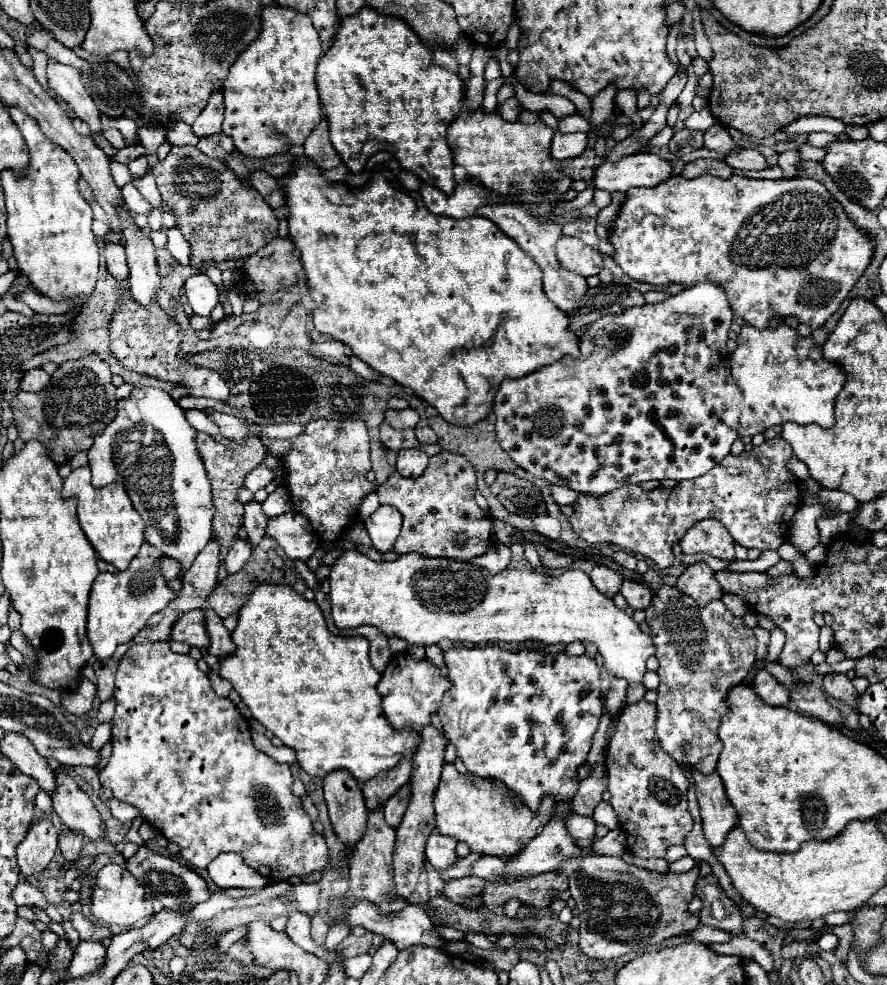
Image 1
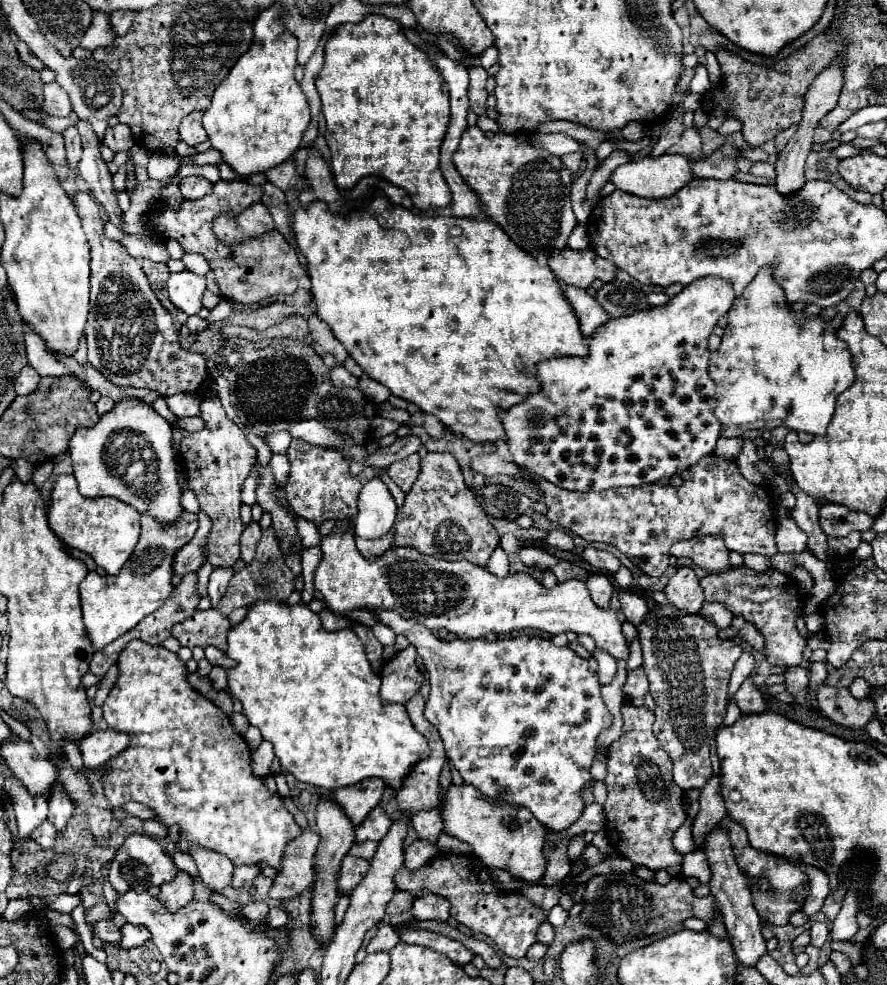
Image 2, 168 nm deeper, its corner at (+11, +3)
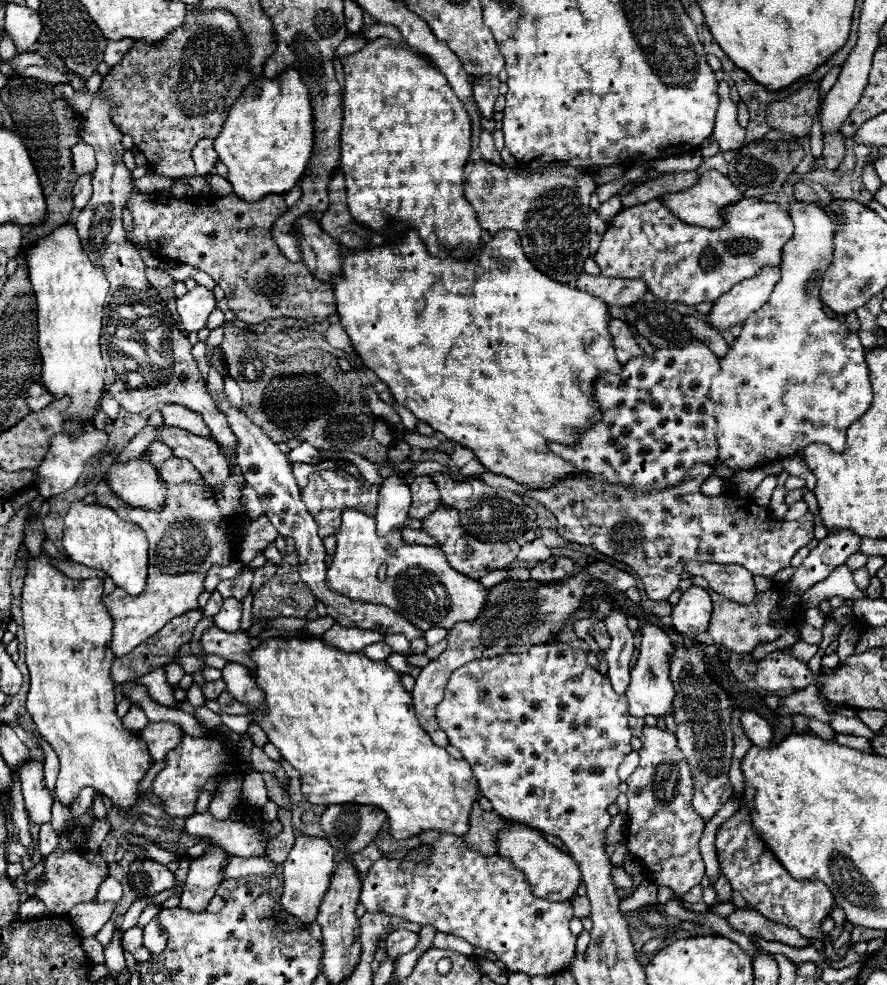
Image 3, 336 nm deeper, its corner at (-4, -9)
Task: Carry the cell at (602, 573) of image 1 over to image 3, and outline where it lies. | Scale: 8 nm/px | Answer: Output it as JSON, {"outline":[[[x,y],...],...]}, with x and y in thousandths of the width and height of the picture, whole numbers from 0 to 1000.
{"outline":[[[690,619],[688,625],[681,629],[683,640],[690,648],[681,670],[685,672],[685,688],[690,698],[697,705],[703,705],[710,694],[710,668],[715,662],[715,644],[706,634],[706,623],[701,619]]]}

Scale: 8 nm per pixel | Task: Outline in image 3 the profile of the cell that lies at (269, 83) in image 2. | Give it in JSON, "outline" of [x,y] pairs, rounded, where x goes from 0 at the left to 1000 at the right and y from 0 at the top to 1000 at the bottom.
{"outline":[[[322,69],[311,79],[284,81],[262,106],[250,134],[241,142],[248,162],[257,169],[257,185],[277,205],[300,197],[322,197],[343,177],[354,148],[354,108],[334,69]]]}

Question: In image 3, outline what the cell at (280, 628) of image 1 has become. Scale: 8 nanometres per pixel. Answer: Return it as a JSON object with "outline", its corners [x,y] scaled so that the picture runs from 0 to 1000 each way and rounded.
{"outline":[[[309,646],[309,648],[300,648],[298,652],[293,652],[291,658],[286,658],[282,662],[282,668],[289,674],[289,694],[298,701],[298,715],[293,715],[289,719],[289,723],[284,723],[284,731],[300,743],[302,751],[313,759],[318,770],[322,774],[327,774],[338,784],[340,806],[352,816],[372,818],[372,816],[401,814],[401,816],[428,818],[437,826],[440,847],[446,853],[462,851],[462,849],[469,849],[469,847],[483,845],[483,843],[492,843],[492,845],[498,845],[498,847],[512,847],[512,849],[523,849],[525,847],[530,820],[532,820],[532,814],[539,810],[539,796],[537,796],[537,790],[530,782],[530,776],[525,772],[512,772],[501,759],[492,757],[485,751],[485,747],[474,739],[474,735],[467,727],[467,717],[464,717],[462,703],[455,701],[455,696],[451,694],[451,684],[446,680],[442,680],[435,670],[422,672],[410,662],[386,662],[383,658],[368,654],[363,650],[363,646],[345,646],[345,648],[336,648],[336,646],[311,648]]]}

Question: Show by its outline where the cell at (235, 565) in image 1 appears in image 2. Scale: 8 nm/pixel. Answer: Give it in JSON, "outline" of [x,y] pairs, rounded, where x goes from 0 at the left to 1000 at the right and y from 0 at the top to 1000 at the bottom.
{"outline":[[[242,577],[240,579],[238,589],[236,589],[236,609],[238,609],[238,615],[242,615],[245,609],[249,609],[249,605],[256,601],[260,585],[263,585],[260,577]]]}

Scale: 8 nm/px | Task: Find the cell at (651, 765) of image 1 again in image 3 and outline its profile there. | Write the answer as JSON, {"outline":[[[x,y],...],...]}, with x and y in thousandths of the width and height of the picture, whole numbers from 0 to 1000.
{"outline":[[[726,737],[722,751],[722,776],[706,792],[706,859],[708,865],[731,881],[742,899],[753,899],[762,912],[771,912],[778,902],[794,891],[794,875],[787,863],[794,830],[780,820],[780,788],[771,765],[762,759],[762,747],[753,739]]]}

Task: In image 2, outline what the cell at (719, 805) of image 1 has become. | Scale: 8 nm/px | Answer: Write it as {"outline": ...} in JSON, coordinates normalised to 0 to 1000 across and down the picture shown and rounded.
{"outline":[[[806,839],[802,843],[802,847],[797,849],[795,853],[795,867],[799,871],[799,879],[802,879],[802,908],[806,910],[811,922],[815,924],[815,938],[820,942],[820,948],[826,956],[826,964],[831,969],[831,975],[838,979],[838,981],[851,981],[856,977],[856,973],[860,969],[865,969],[865,962],[862,962],[862,952],[858,948],[858,932],[853,928],[853,924],[849,922],[849,914],[847,914],[847,904],[842,902],[840,893],[835,893],[835,883],[826,871],[826,865],[824,865],[824,857],[822,857],[822,847],[820,843]]]}

